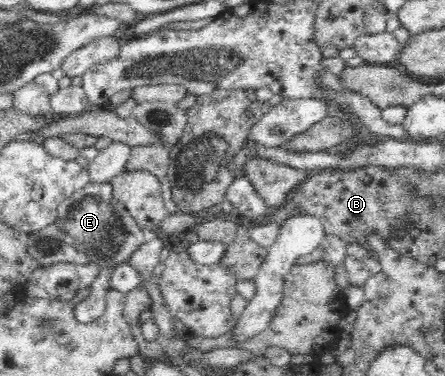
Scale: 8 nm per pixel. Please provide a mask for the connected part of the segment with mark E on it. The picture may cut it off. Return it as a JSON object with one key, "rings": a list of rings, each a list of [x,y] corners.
{"rings":[[[88,183],[82,190],[63,200],[59,204],[55,224],[63,232],[66,241],[89,255],[91,262],[112,261],[115,266],[121,261],[128,262],[129,257],[146,244],[150,236],[125,211],[125,206],[113,199],[113,187],[110,183]]]}

